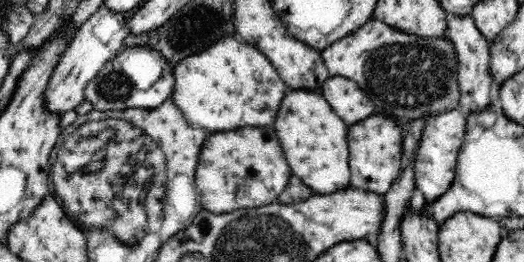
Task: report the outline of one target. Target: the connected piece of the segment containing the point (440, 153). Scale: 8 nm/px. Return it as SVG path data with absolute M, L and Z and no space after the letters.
M457 109L429 117L414 160L414 179L427 202L447 192L456 176L456 160L465 136L466 119Z

